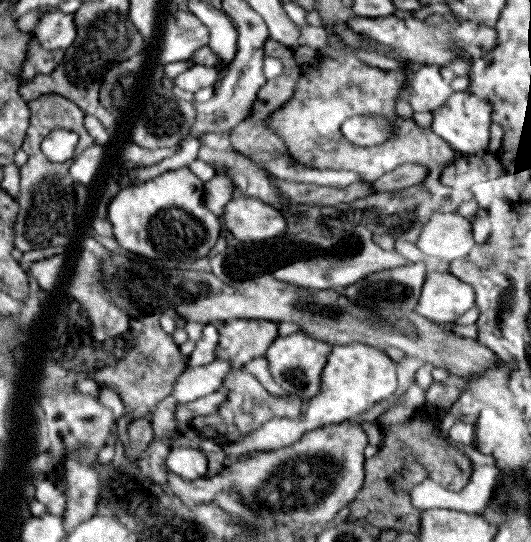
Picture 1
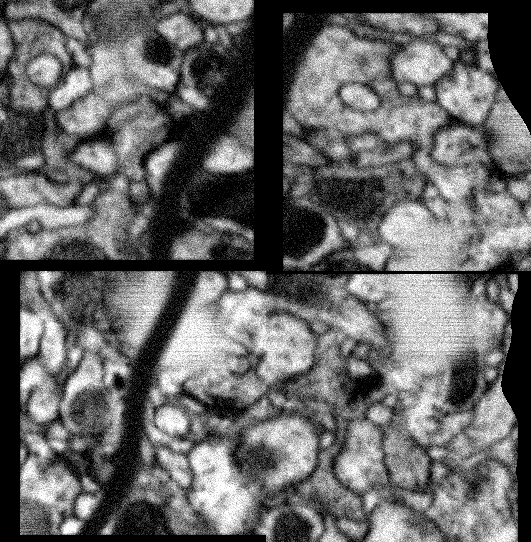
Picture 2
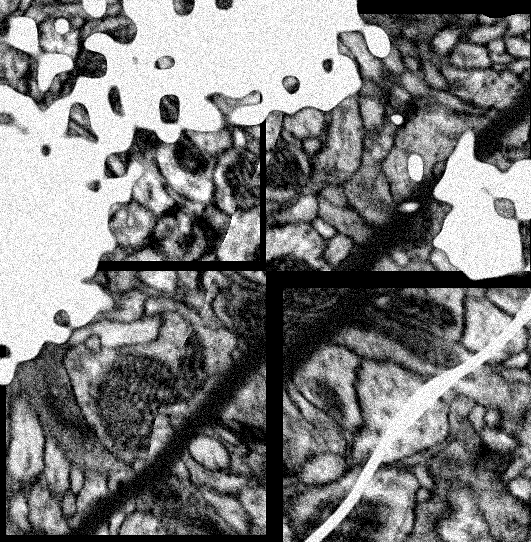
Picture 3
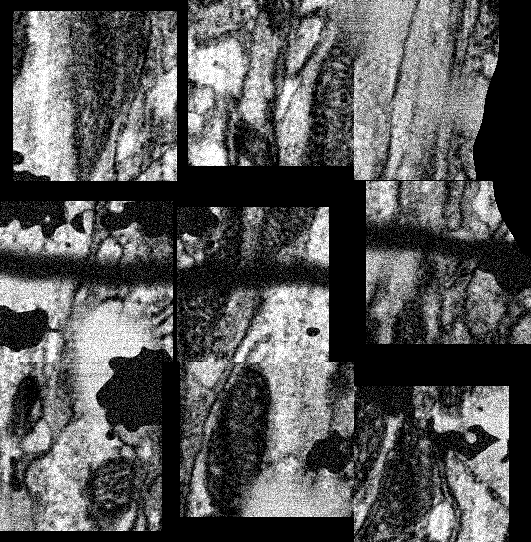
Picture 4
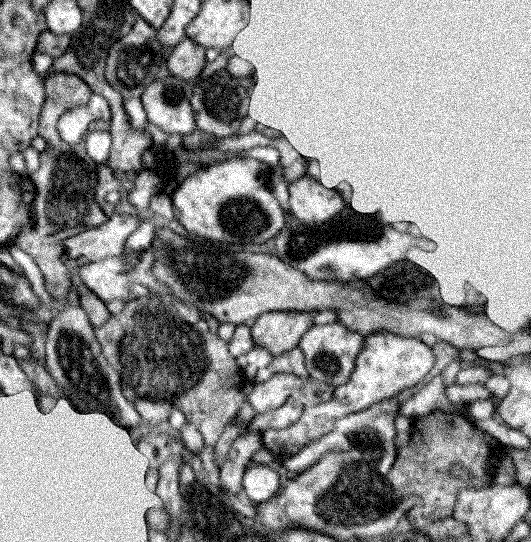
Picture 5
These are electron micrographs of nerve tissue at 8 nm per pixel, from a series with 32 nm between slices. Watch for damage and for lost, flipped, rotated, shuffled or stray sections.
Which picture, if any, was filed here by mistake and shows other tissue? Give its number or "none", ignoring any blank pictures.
4

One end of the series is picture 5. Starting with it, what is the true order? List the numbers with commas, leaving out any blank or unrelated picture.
5, 1, 3, 2

